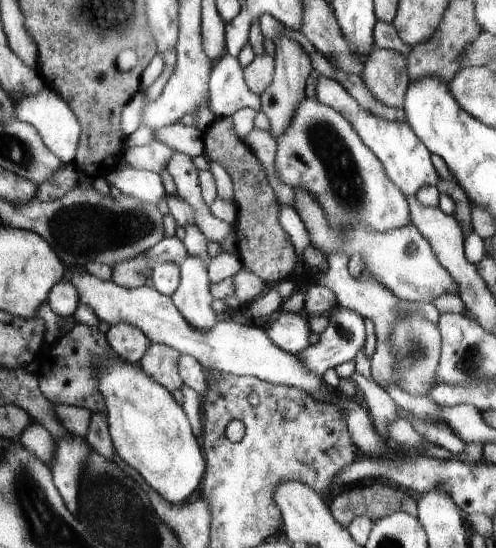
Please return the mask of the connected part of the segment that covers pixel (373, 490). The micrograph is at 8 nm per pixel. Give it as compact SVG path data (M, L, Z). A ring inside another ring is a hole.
M376 482L374 485L342 489L330 503L329 511L337 523L347 529L357 517L368 517L372 522L378 522L394 511L417 517L417 503L404 491Z

